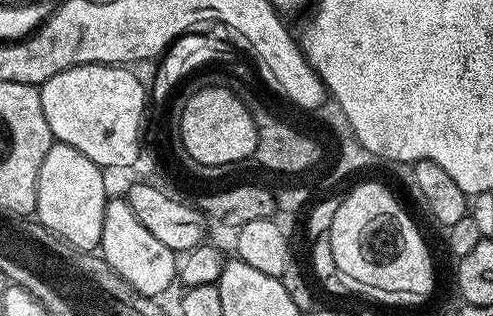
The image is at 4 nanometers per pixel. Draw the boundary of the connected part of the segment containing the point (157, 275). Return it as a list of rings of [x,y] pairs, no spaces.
[[[109,198],[108,204],[104,207],[104,228],[98,248],[99,254],[109,265],[114,268],[138,293],[149,297],[157,297],[173,282],[178,279],[178,255],[171,251],[138,217],[134,217],[134,209],[130,209],[127,198]]]

